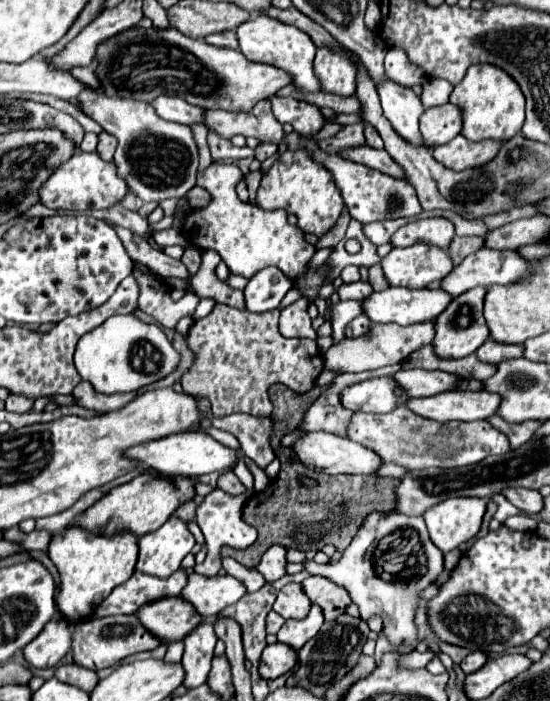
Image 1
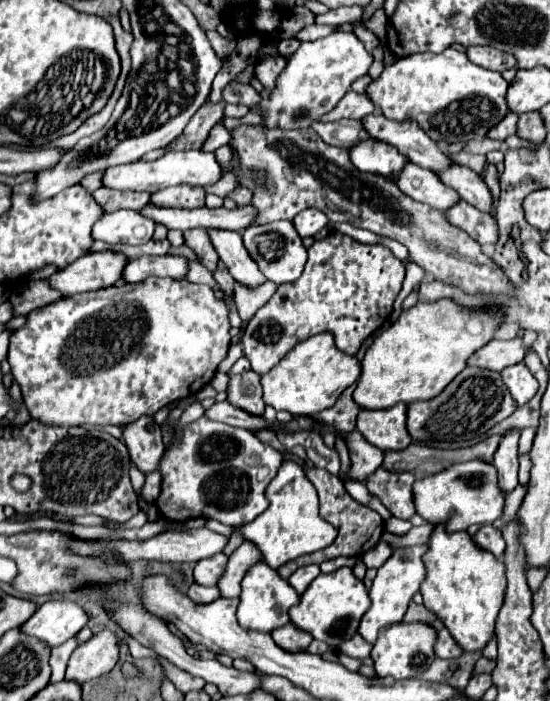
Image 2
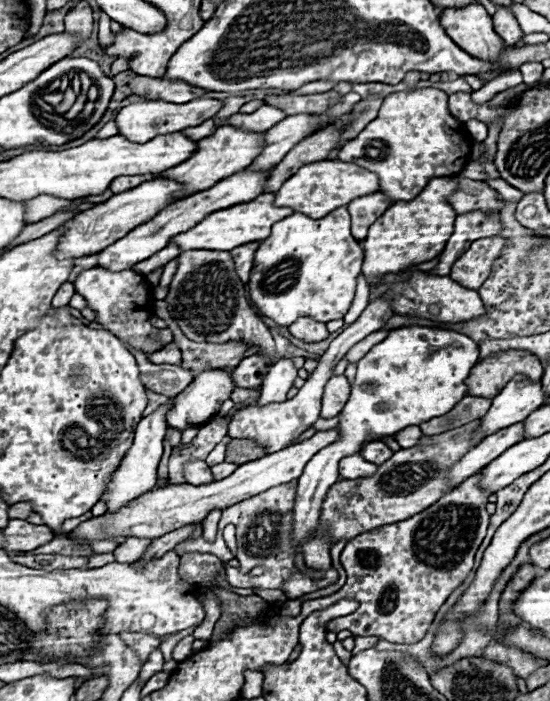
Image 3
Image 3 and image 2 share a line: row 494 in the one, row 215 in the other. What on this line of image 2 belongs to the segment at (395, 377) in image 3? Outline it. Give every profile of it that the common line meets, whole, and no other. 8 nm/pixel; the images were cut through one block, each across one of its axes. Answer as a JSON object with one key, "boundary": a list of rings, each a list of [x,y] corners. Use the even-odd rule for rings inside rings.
{"boundary":[[[308,208],[308,210],[302,210],[302,212],[294,218],[292,224],[294,224],[296,232],[298,232],[302,238],[306,238],[306,236],[314,236],[314,234],[318,234],[320,230],[324,230],[326,224],[328,224],[328,218],[326,218],[326,214],[322,214],[320,210]]]}

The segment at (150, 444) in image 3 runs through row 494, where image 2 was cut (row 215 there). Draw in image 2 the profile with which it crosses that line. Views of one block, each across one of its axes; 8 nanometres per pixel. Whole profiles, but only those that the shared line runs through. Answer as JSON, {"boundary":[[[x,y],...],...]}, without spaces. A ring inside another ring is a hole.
{"boundary":[[[118,210],[104,214],[92,230],[94,240],[102,240],[106,244],[128,244],[142,246],[154,234],[154,222],[140,212],[134,210]]]}

